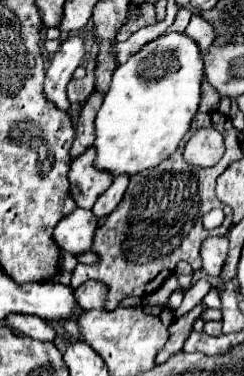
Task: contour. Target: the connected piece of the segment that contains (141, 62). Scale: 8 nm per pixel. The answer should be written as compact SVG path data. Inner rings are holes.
M165 34L157 40L145 44L141 52L133 54L127 64L119 66L113 74L109 92L103 98L103 106L95 120L95 166L113 176L133 176L147 168L161 164L169 154L173 154L187 134L189 124L197 112L201 100L201 78L203 78L203 58L199 46L185 34Z

